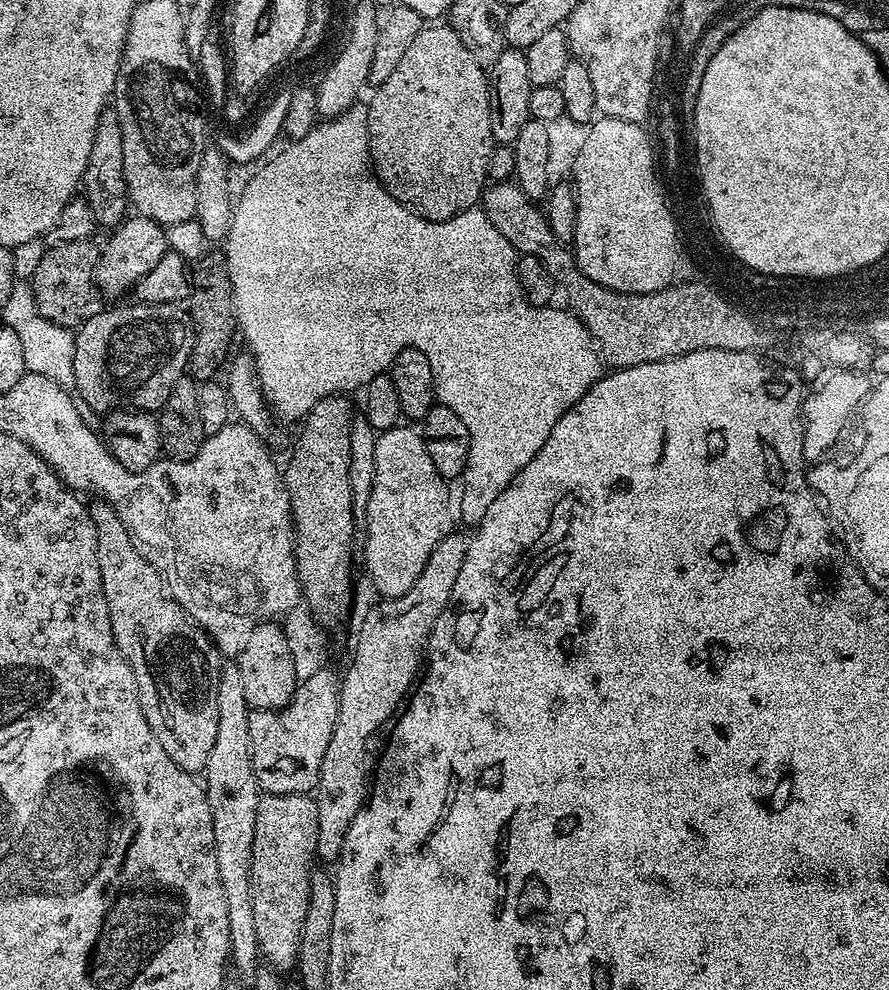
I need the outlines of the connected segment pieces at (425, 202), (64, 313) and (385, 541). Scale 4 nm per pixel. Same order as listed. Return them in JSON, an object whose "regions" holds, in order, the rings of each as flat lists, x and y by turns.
{"regions":[[[432,22,421,27,418,38,410,42,406,54,402,54,402,62,382,82,372,96,372,101,367,101,368,109,368,153,372,159,372,170,376,173,382,187,389,192,399,204,404,204,411,212,417,212,424,220,449,220,458,214,462,214,468,208,477,207,488,180,488,167,490,166,490,154,494,147,492,131,490,130,490,94,488,93,488,73,478,62,474,62,474,54,466,50,460,35,447,23]],[[86,239,53,244,45,251,38,270,34,270,30,281,33,298,38,311,50,323,72,330,85,319,89,311,88,303,92,300,92,292,94,293,96,267,100,261,100,248,92,243,91,239]],[[397,426,379,433,374,446,374,486,370,490,370,502,366,506,366,518,362,528,368,531,364,540,364,564,368,567,368,576,372,584,384,598,401,596,414,586,418,574,422,574,422,566,434,554,434,546,442,542,442,538,453,531,454,500,448,497,449,481,445,480,438,470,434,470,434,462,430,462,430,454,424,445,424,437,412,428]]]}

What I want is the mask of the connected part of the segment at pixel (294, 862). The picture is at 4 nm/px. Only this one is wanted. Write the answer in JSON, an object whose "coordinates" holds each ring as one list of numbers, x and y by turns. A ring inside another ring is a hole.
{"coordinates":[[295,792,294,794,261,795,257,802,256,821,254,822,254,844,252,862,252,900,254,908,255,929,259,955,272,968,297,967,299,938,306,919,308,895,311,878,314,873,312,863,317,863,318,846,318,810,311,795]]}

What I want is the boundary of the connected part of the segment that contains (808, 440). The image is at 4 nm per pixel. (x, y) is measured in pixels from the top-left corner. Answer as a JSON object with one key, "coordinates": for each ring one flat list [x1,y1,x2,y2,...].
{"coordinates":[[831,369,805,393,801,403,803,426,803,456,810,464,819,463,839,438,852,412,861,407,871,388,871,379,865,373]]}

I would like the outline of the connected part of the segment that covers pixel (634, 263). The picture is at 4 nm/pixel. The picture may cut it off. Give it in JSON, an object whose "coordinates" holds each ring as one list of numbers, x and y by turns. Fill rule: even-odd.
{"coordinates":[[606,116,597,119,585,131,588,133,576,152,570,177,578,202,578,230,572,239,577,268,586,278,598,282,598,286,609,288,612,292,632,292,636,296,647,292,663,292,673,283,672,275,676,267,682,264,682,248,676,243,673,222,668,220,664,204,660,204,660,195,652,176,649,149,654,140,644,131,641,125,626,122,622,118]]}

